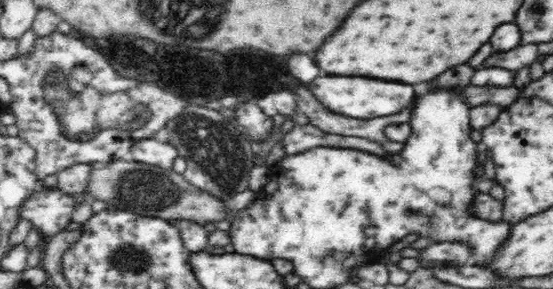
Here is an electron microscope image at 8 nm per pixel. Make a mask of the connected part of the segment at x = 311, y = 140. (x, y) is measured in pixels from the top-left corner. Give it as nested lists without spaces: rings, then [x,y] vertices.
[[[311,123],[306,125],[294,124],[287,133],[282,132],[282,143],[286,156],[302,153],[316,146],[338,147],[342,149],[359,149],[372,155],[390,157],[390,153],[384,150],[382,145],[370,139],[356,136],[346,136],[334,133],[326,133]]]

